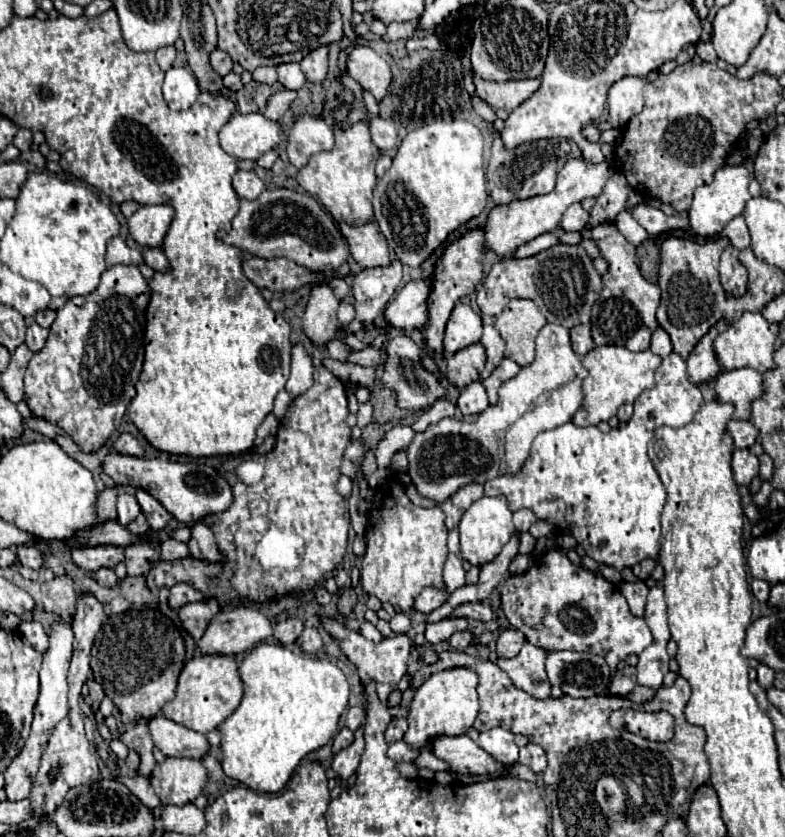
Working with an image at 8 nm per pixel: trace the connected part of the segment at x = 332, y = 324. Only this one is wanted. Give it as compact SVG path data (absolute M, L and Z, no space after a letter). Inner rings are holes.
M328 284L312 288L306 312L304 312L304 334L314 346L326 346L338 330L338 310L340 300L332 294Z

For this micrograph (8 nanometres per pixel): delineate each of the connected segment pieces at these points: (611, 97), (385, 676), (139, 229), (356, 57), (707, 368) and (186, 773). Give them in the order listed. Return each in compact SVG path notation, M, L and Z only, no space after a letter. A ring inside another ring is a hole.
M658 72L648 74L646 78L634 78L626 76L618 80L610 90L608 90L608 108L610 108L610 122L614 128L624 126L634 114L640 114L644 108L644 96L642 90L646 82L656 80Z
M322 618L322 624L324 624L324 628L326 628L336 640L340 640L342 652L348 656L350 662L356 664L360 678L362 678L364 682L374 680L380 700L388 700L390 692L394 690L394 684L398 684L400 678L406 674L412 640L410 640L406 634L398 634L398 636L390 636L390 638L386 638L386 640L382 640L382 642L376 644L376 642L366 640L360 632L354 632L354 630L344 628L340 622L336 622L336 620L332 620L332 618Z
M168 204L140 206L128 220L130 236L144 248L156 248L164 242L168 226L174 218L174 208Z
M356 44L346 58L346 70L364 90L374 94L376 100L382 100L388 94L392 82L390 66L370 46Z
M720 320L714 328L708 330L708 334L702 338L702 342L698 342L698 346L694 346L694 350L686 358L688 378L696 386L704 384L704 382L710 382L718 376L720 366L718 366L718 360L716 360L716 352L712 348L712 342L718 336L718 332L724 332L726 328L728 328L728 322Z
M166 758L156 764L150 776L150 784L162 804L184 806L196 800L204 790L208 770L194 758Z

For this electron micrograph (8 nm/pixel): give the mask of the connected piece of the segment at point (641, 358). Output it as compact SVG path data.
M596 346L584 358L582 364L588 370L588 378L584 380L584 404L572 418L576 426L596 426L598 422L608 422L616 416L618 408L626 402L634 402L642 390L654 386L654 372L660 366L660 356L650 350L630 352L624 346Z

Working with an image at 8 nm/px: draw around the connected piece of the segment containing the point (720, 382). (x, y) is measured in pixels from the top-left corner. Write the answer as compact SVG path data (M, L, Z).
M752 368L722 372L714 384L716 400L734 404L734 420L748 420L750 404L762 394L762 374Z

